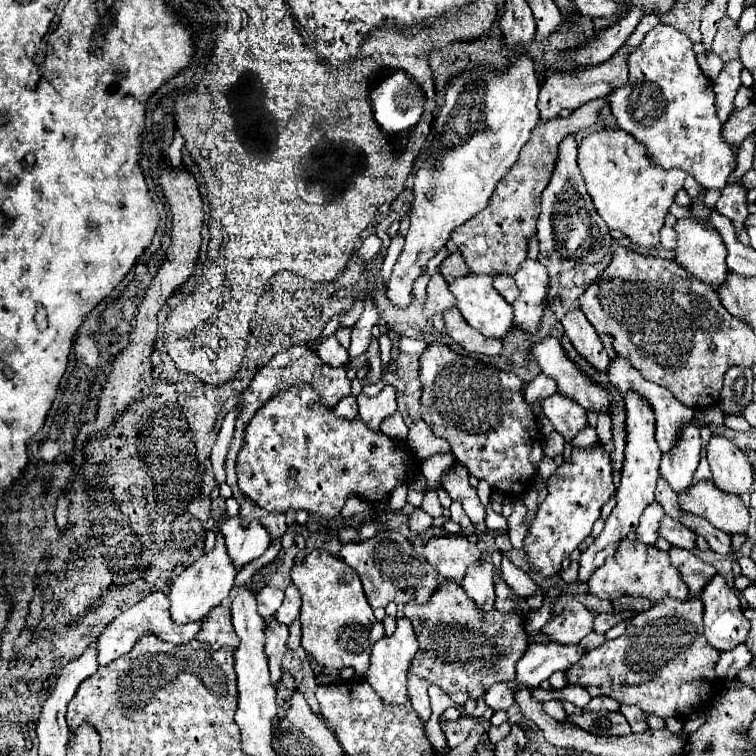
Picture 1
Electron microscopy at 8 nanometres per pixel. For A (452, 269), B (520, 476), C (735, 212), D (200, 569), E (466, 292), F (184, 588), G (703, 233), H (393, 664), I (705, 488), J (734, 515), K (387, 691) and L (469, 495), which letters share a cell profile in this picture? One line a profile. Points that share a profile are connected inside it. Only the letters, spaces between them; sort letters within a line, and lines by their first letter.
A
B
C
D F
E
G
H K
I J
L

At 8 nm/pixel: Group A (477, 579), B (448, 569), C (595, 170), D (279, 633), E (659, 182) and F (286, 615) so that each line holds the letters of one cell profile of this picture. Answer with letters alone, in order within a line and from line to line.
A
B
C E
D
F

